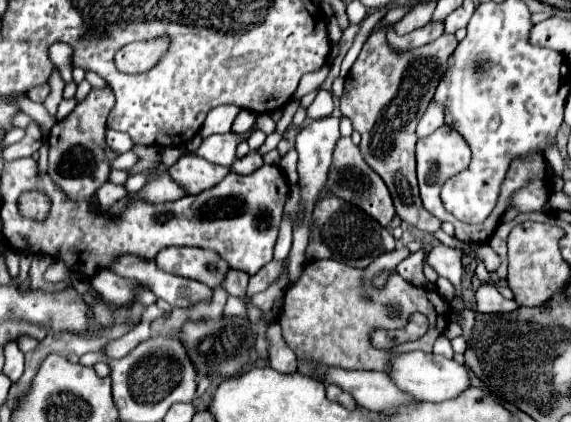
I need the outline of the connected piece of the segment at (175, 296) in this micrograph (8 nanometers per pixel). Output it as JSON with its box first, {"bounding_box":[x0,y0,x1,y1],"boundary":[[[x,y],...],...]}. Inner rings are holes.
{"bounding_box":[110,255,212,307],"boundary":[[[124,255],[112,263],[110,269],[122,277],[132,277],[146,283],[156,297],[168,301],[172,307],[192,307],[198,301],[212,299],[212,289],[204,283],[162,273],[154,261],[142,261]]]}

